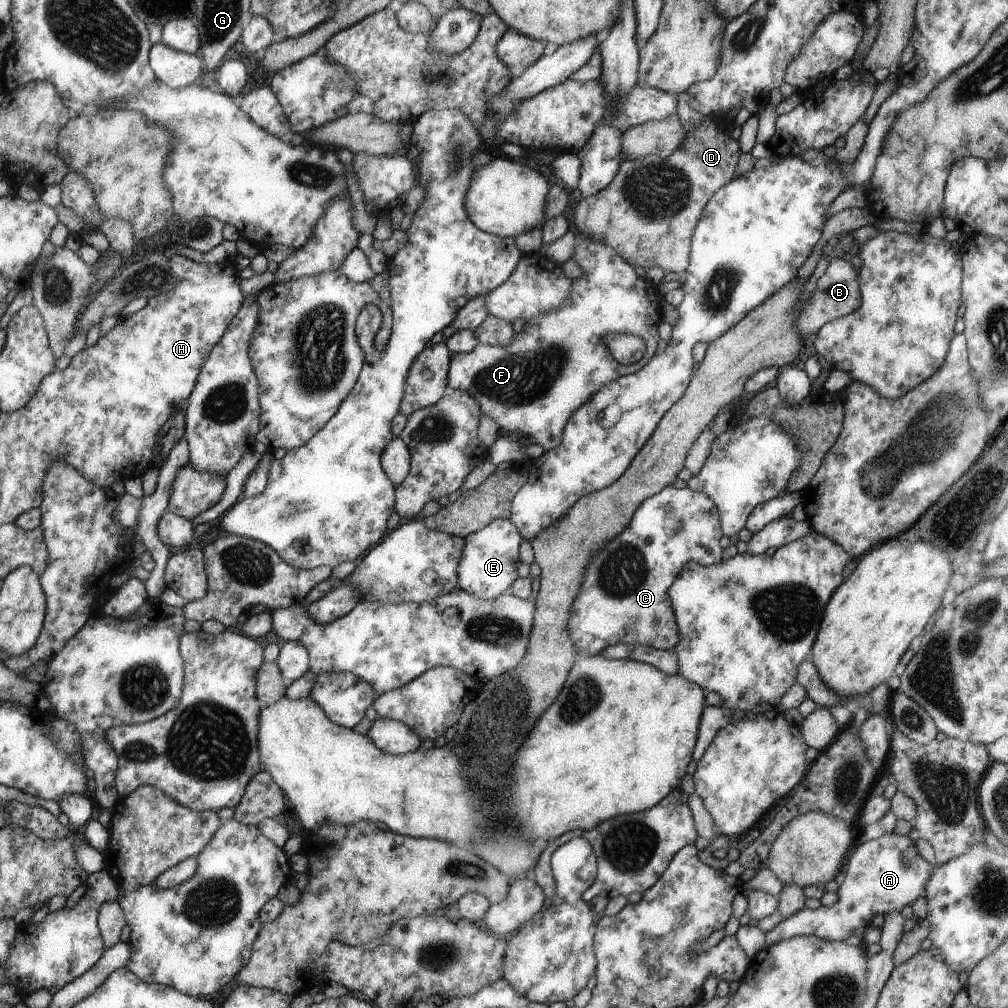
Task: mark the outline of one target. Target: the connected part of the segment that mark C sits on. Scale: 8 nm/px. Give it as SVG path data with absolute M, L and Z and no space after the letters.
M670 485L658 492L657 495L646 499L638 508L629 527L610 543L603 545L601 551L593 556L589 567L586 568L584 583L581 587L581 595L573 602L572 615L569 621L569 635L572 637L578 651L582 652L583 657L600 655L600 652L605 651L608 645L616 645L619 643L645 645L651 648L661 649L662 651L673 651L681 641L681 634L677 626L676 614L673 612L672 602L669 598L669 589L673 587L678 576L681 575L686 566L690 564L697 563L706 567L721 563L722 546L720 546L720 538L722 538L722 532L724 530L720 530L720 524L721 520L717 505L714 504L714 501L706 493L692 491L688 487L678 489Z

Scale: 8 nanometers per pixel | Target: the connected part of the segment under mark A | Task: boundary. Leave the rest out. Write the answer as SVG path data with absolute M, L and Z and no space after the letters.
M885 833L876 840L858 846L847 861L844 876L839 879L838 901L822 905L817 910L797 911L776 928L765 934L766 947L799 936L817 936L829 941L845 941L858 929L865 929L877 914L890 915L911 907L918 898L925 897L934 870L926 862L909 836Z

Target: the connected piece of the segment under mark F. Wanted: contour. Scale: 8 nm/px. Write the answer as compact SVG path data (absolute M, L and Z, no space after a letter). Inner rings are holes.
M578 234L573 259L584 269L584 276L574 279L573 287L563 305L556 313L545 313L526 323L524 330L508 347L483 345L481 342L473 351L451 355L447 372L450 390L465 390L481 404L483 414L496 420L500 434L508 435L523 445L540 444L546 451L559 447L564 438L565 426L577 411L595 392L608 383L631 375L645 367L656 354L660 302L664 300L660 286L640 278L630 264L610 245L603 245L590 237ZM614 333L641 336L646 345L645 355L634 364L622 365L609 351L606 338Z

